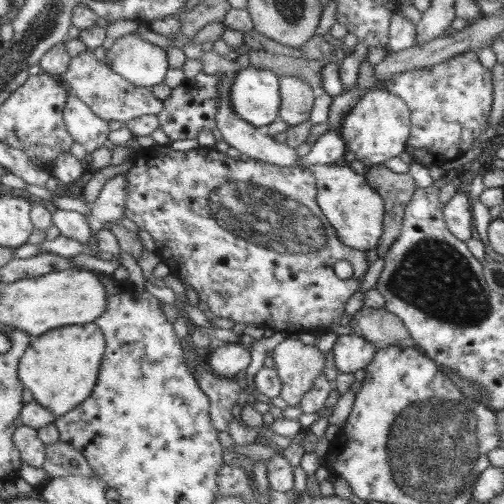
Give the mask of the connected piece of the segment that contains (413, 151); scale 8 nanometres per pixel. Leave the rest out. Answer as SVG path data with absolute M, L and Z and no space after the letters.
M475 51L454 55L434 66L398 72L386 86L386 91L398 96L410 110L410 138L407 140L405 151L416 163L442 167L446 162L462 156L470 148L470 144L488 128L488 118L493 104L491 69L480 63Z

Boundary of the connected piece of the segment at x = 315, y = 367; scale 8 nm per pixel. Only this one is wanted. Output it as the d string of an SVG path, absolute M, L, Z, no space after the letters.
M287 335L272 350L272 357L274 358L274 368L280 378L280 382L282 382L280 398L283 398L288 405L298 407L304 393L312 388L314 380L324 374L324 366L326 366L324 353L320 351L320 347L316 344L308 345L300 341L300 339L292 339Z

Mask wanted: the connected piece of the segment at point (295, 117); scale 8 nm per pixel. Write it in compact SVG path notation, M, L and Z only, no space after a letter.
M279 77L279 94L281 97L279 120L284 120L288 126L294 126L310 118L315 94L305 82L296 77Z

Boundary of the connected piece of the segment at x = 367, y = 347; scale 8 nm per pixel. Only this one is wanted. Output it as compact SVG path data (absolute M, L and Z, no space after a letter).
M360 333L338 335L333 346L336 368L340 373L353 374L370 364L377 346L367 341Z

